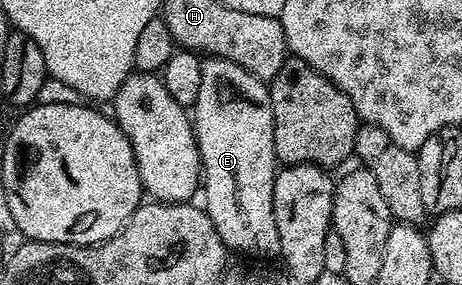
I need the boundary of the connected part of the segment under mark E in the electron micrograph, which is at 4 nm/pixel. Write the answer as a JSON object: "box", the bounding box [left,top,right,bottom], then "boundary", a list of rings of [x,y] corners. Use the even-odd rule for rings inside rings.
{"box":[193,56,281,260],"boundary":[[[207,56],[202,59],[202,63],[201,93],[197,95],[193,107],[195,146],[199,150],[201,163],[202,201],[228,251],[240,250],[243,254],[256,254],[259,257],[256,259],[259,260],[271,260],[267,258],[279,254],[281,236],[277,236],[277,220],[273,216],[273,184],[277,173],[277,159],[268,83],[250,74],[244,66],[224,58]]]}

